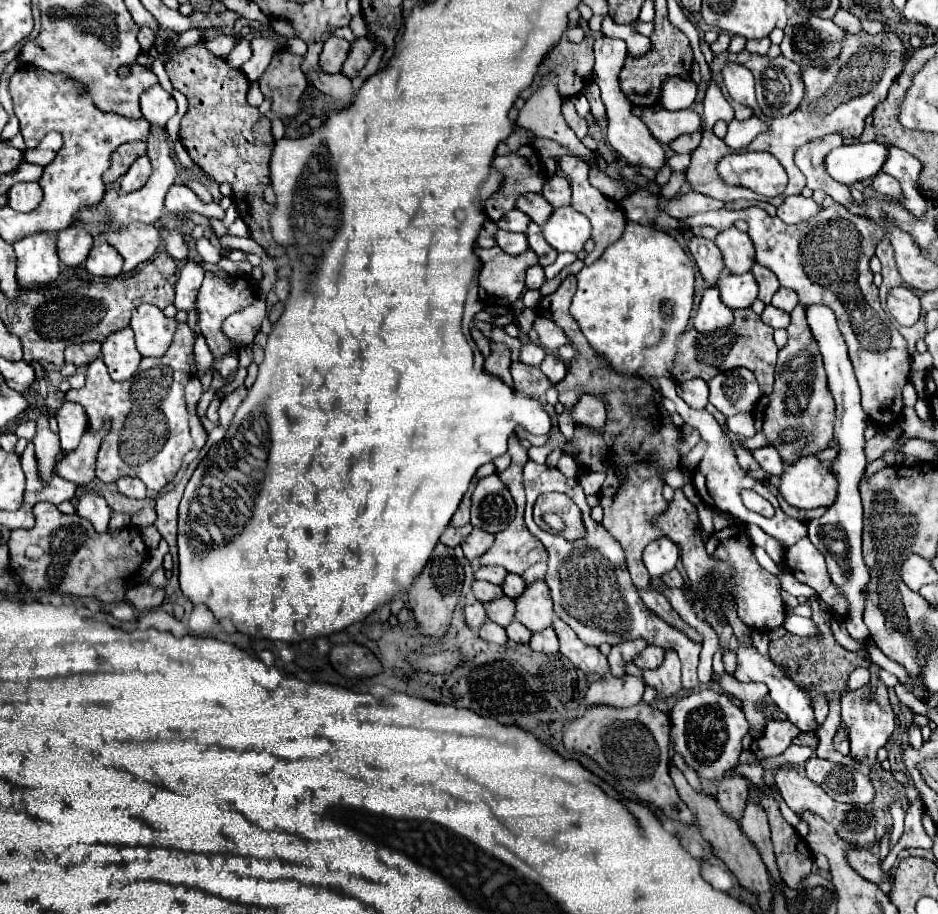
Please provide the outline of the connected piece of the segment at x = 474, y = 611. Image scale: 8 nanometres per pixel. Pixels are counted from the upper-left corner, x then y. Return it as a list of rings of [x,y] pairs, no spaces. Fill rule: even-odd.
[[[470,602],[466,604],[466,624],[472,628],[472,630],[478,630],[484,622],[486,622],[486,610],[484,610],[484,604],[482,602]]]

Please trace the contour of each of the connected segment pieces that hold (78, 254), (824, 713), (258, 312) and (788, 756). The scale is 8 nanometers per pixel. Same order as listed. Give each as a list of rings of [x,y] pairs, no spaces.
[[[70,226],[58,232],[58,256],[66,266],[78,266],[86,260],[94,246],[94,238],[80,226]]]
[[[818,695],[813,701],[813,708],[817,722],[817,727],[815,728],[814,732],[817,734],[817,729],[821,726],[829,714],[829,707],[826,697],[824,695]]]
[[[258,298],[252,306],[246,306],[244,310],[230,314],[230,318],[224,320],[222,324],[222,332],[226,338],[230,338],[240,346],[252,346],[264,318],[266,318],[266,302]]]
[[[792,743],[786,749],[786,752],[782,752],[780,756],[776,756],[776,758],[768,758],[768,760],[762,760],[762,766],[764,766],[764,770],[768,770],[770,766],[802,764],[802,762],[806,762],[810,756],[812,756],[812,750],[810,750],[808,746],[798,746]]]

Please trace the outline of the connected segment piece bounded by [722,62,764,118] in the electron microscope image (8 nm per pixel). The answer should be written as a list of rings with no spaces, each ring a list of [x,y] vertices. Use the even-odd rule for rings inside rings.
[[[730,62],[722,68],[722,78],[724,78],[726,90],[734,102],[754,108],[754,114],[764,118],[764,114],[756,102],[756,96],[754,96],[754,78],[746,66],[736,66],[734,62]]]

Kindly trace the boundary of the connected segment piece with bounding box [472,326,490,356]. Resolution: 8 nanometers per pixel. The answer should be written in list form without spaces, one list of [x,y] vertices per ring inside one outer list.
[[[472,326],[472,338],[474,338],[474,342],[478,344],[480,352],[482,352],[484,356],[488,356],[488,354],[490,354],[490,340],[488,340],[478,328],[474,328],[474,326]]]

